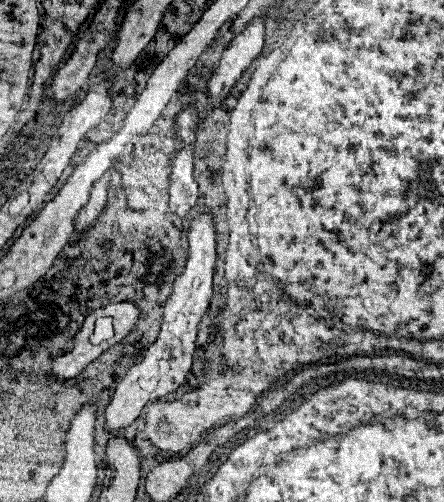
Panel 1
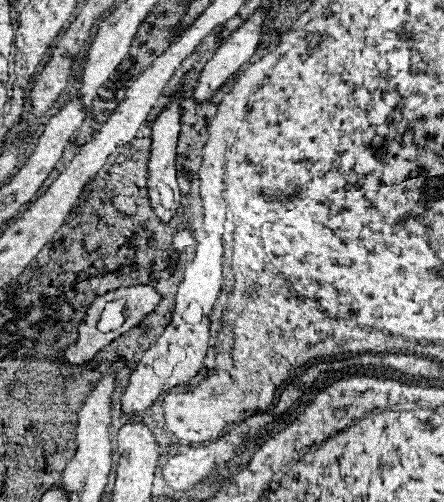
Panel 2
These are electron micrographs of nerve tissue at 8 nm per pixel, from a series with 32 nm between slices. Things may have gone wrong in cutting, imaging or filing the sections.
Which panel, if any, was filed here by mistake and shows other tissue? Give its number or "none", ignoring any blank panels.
none

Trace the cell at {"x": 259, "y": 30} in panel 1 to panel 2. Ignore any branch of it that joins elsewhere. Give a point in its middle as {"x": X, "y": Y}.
{"x": 238, "y": 50}

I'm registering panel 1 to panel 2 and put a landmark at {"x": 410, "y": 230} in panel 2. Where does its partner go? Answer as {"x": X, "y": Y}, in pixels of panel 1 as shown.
{"x": 394, "y": 228}

